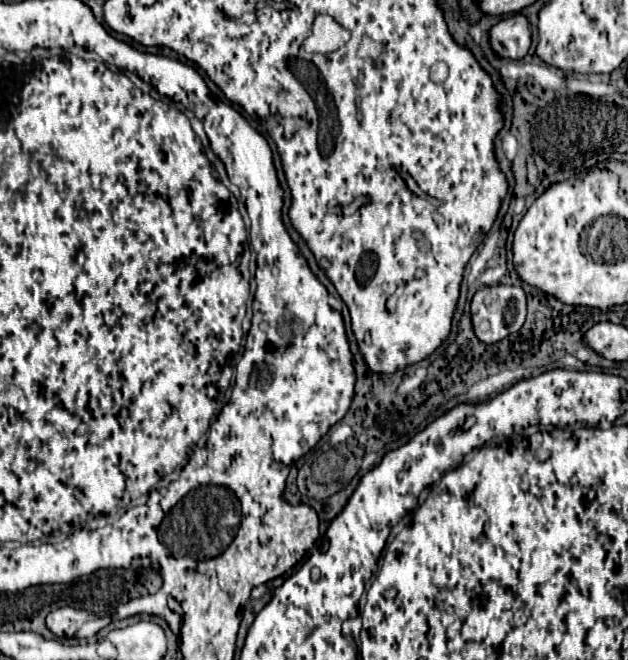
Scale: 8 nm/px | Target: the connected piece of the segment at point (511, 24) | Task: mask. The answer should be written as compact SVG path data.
M521 12L511 14L509 18L503 18L499 24L491 28L491 46L499 54L499 44L503 46L503 54L511 60L523 58L531 48L531 26L527 16Z

